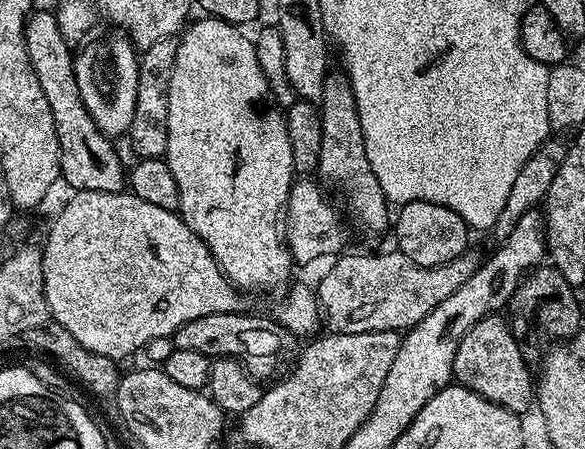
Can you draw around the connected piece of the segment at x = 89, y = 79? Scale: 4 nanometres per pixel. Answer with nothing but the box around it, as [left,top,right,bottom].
[73,42,139,136]

